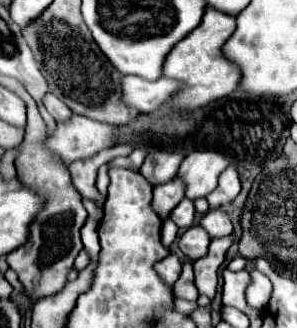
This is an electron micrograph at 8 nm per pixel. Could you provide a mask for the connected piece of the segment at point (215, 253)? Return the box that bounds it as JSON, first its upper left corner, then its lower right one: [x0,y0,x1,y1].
[194,236,232,298]

